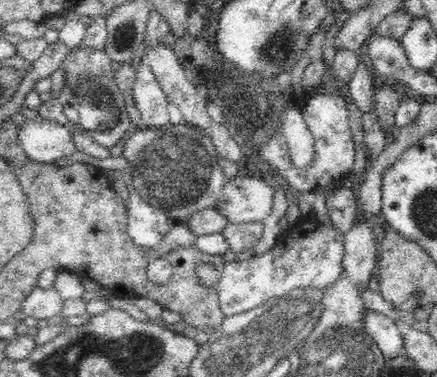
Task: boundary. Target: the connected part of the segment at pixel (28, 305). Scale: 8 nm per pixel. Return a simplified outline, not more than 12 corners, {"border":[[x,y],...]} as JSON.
{"border":[[52,286],[34,288],[21,310],[44,323],[64,300]]}

